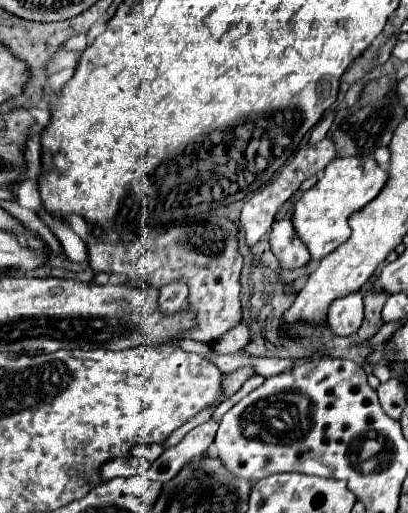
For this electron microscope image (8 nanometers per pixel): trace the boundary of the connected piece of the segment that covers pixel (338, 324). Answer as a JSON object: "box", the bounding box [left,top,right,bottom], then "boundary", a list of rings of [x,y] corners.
{"box":[326,291,364,337],"boundary":[[[354,291],[354,293],[344,295],[338,301],[330,303],[326,321],[330,323],[330,327],[336,335],[348,337],[348,335],[356,333],[358,327],[362,325],[362,317],[364,317],[362,309],[364,309],[362,307],[362,293]]]}

